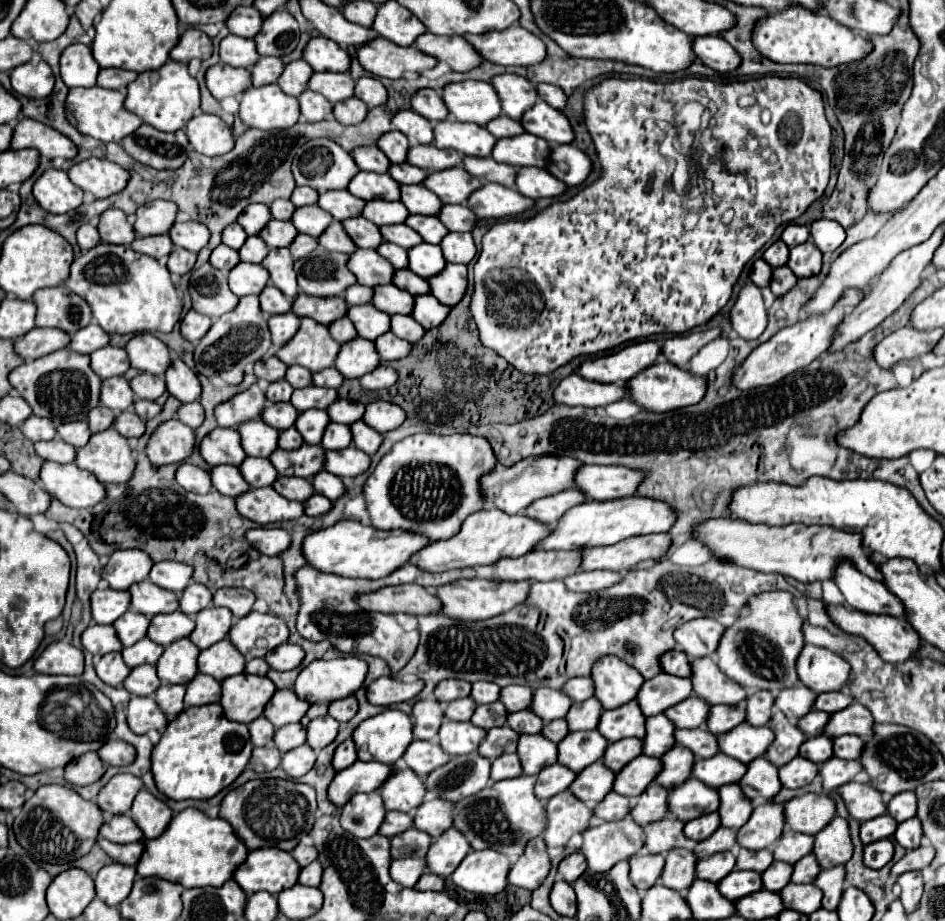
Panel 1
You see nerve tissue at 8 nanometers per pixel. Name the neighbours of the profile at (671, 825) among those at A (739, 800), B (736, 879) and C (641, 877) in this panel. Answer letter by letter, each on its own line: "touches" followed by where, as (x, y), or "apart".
A: apart
B: apart
C: touches (653, 853)

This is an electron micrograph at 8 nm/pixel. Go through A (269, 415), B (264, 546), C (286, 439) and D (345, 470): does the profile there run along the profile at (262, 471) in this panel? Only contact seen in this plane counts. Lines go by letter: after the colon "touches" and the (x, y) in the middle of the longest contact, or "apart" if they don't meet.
A: apart
B: apart
C: apart
D: apart

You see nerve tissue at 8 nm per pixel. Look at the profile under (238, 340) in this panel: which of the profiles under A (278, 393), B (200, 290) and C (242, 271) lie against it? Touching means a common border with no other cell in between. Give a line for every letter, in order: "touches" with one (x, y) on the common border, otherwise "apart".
A: apart
B: touches (228, 311)
C: touches (249, 294)

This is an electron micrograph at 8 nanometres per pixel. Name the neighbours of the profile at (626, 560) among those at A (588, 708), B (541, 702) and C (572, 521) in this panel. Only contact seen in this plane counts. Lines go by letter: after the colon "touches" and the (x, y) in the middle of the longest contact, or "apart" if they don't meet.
A: apart
B: apart
C: touches (625, 539)

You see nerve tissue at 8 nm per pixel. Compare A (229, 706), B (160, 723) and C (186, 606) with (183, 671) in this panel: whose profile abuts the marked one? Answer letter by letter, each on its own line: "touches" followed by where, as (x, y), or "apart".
A: apart
B: apart
C: apart

